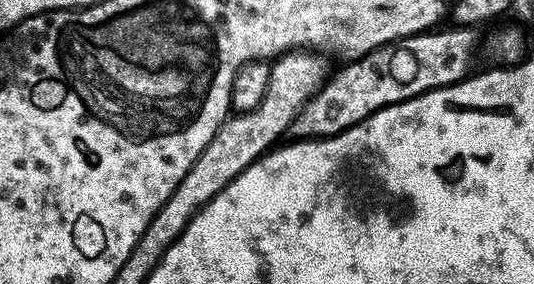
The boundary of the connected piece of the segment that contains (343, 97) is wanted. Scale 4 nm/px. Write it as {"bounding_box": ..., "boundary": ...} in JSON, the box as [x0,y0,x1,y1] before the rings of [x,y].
{"bounding_box":[291,26,478,140],"boundary":[[[471,26],[441,29],[410,34],[370,50],[361,58],[346,61],[342,65],[345,67],[326,78],[321,90],[303,104],[291,127],[292,137],[297,140],[330,138],[383,108],[460,82],[470,73],[469,65],[477,54],[478,31]]]}

